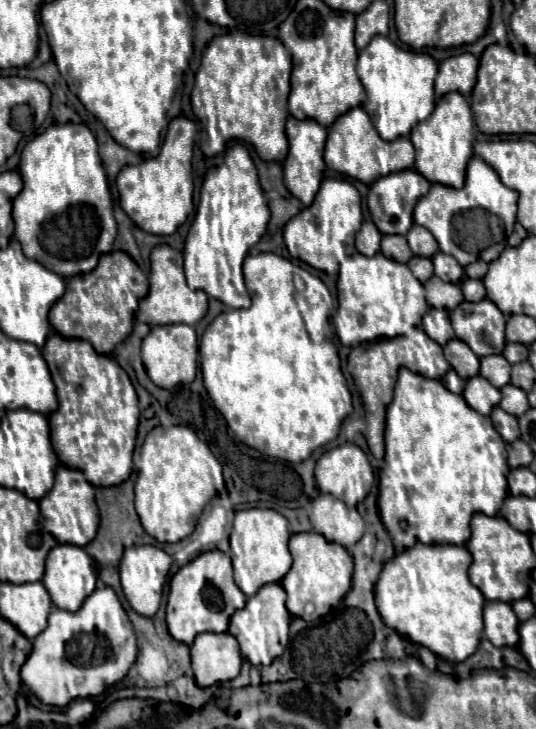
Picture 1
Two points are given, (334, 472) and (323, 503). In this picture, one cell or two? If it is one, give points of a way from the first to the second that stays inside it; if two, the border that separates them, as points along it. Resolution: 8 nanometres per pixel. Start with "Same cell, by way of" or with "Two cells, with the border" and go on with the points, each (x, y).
Two cells, with the border (319, 493), (336, 495), (336, 498), (343, 499), (343, 501), (347, 503), (349, 507), (357, 507)

